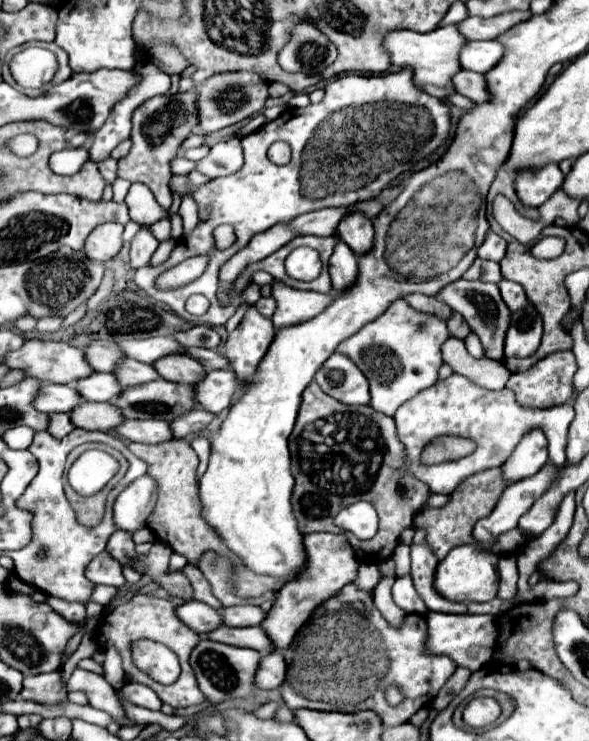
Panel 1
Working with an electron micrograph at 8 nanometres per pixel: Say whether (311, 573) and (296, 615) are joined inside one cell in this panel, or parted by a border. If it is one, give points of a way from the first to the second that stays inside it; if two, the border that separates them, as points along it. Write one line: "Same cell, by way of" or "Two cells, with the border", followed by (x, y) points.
Same cell, by way of (306, 604)

